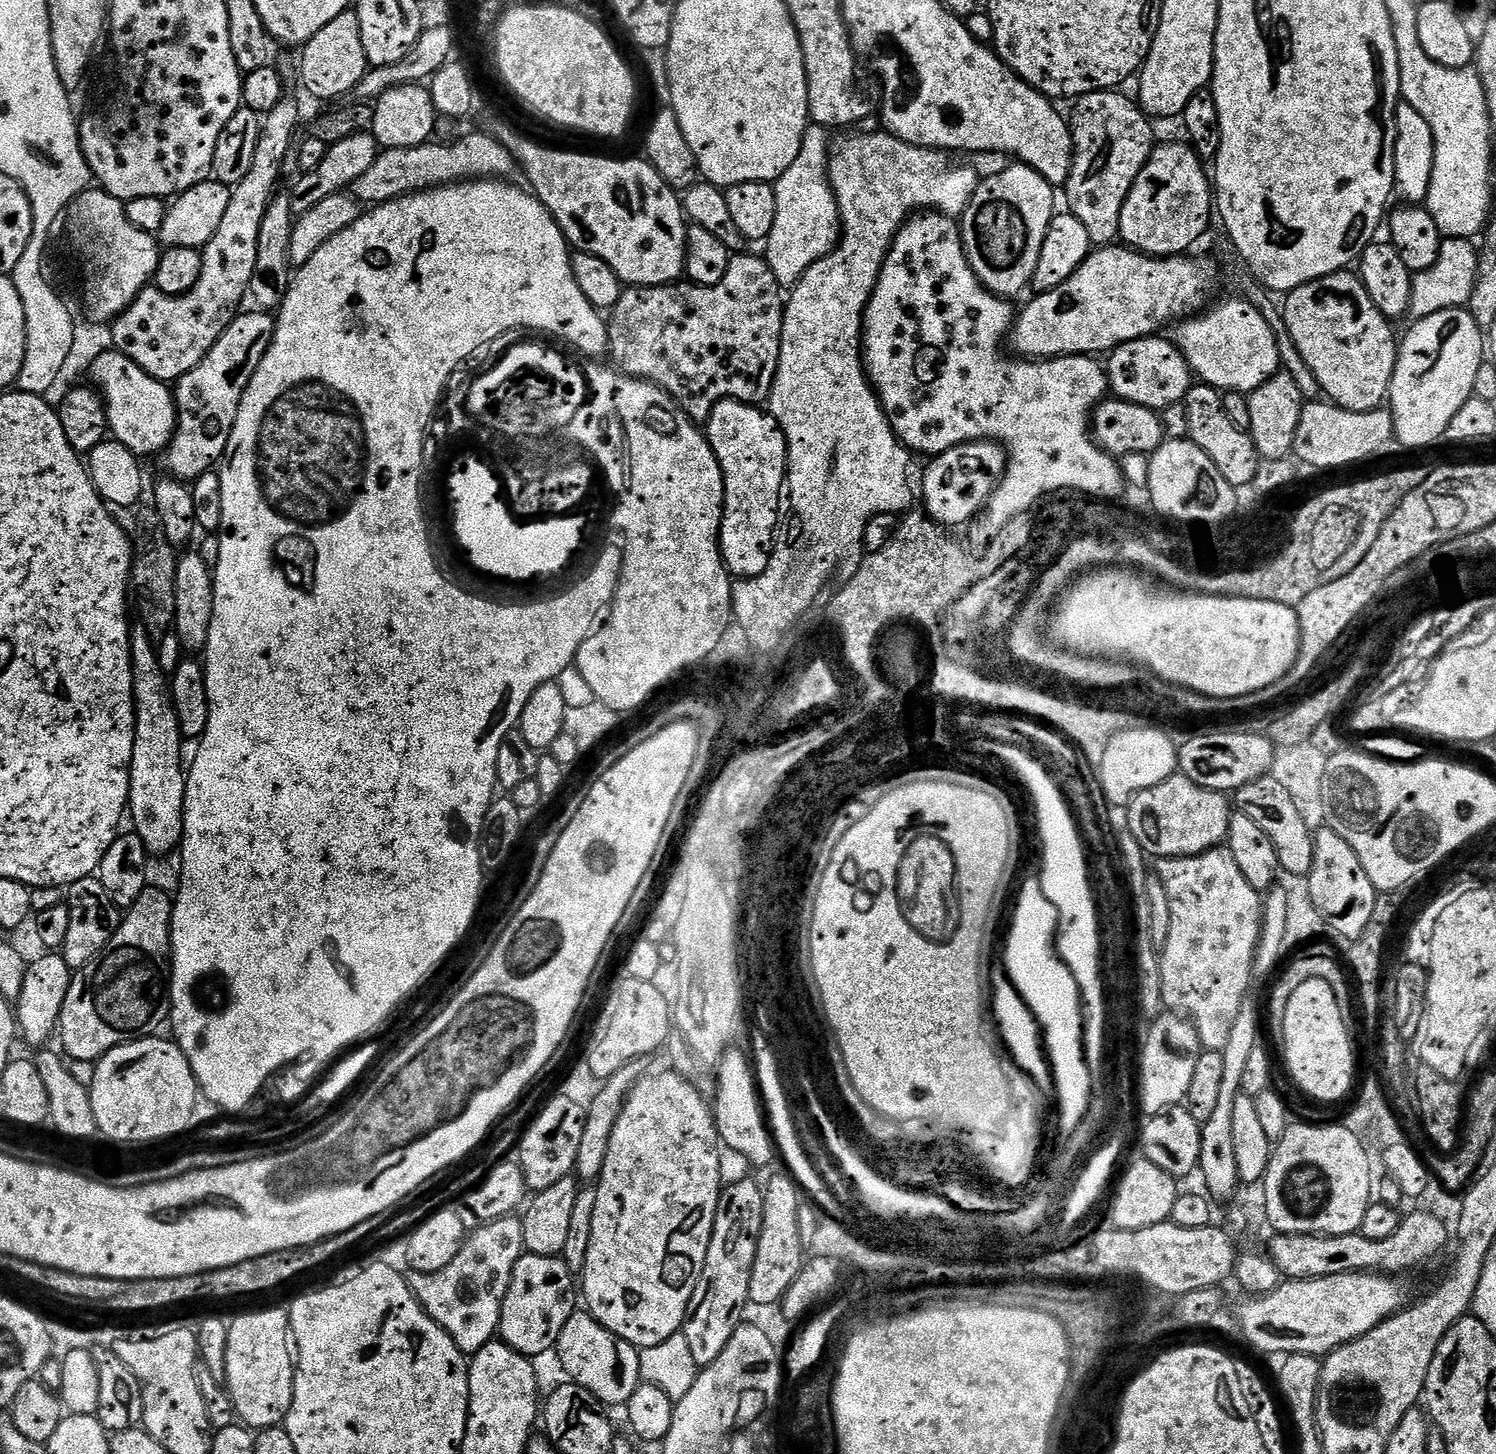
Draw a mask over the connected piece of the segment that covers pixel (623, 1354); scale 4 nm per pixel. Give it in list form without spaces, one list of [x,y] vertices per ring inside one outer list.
[[[587,1310],[573,1312],[566,1326],[562,1326],[562,1334],[554,1346],[554,1352],[560,1355],[560,1364],[568,1371],[567,1379],[590,1390],[590,1394],[598,1397],[605,1406],[624,1406],[642,1383],[638,1349],[603,1328]]]

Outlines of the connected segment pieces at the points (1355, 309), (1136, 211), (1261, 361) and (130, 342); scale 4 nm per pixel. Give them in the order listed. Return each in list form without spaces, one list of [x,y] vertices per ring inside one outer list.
[[[1355,271],[1335,272],[1326,278],[1298,286],[1287,293],[1282,311],[1298,354],[1320,383],[1321,393],[1331,403],[1351,412],[1373,412],[1387,401],[1388,387],[1396,365],[1398,336],[1392,333],[1393,325],[1378,310],[1378,306],[1370,302],[1370,294],[1366,294],[1366,286],[1362,286]]]
[[[1157,143],[1122,206],[1119,239],[1127,247],[1153,258],[1191,253],[1208,223],[1214,220],[1214,188],[1204,168],[1205,161],[1191,144]]]
[[[1235,299],[1213,303],[1199,314],[1181,319],[1175,325],[1174,343],[1203,383],[1224,392],[1249,394],[1281,371],[1281,360],[1274,333],[1262,314],[1246,299]]]
[[[277,99],[273,108],[267,109],[262,120],[258,151],[254,153],[254,163],[246,173],[246,178],[242,178],[242,182],[232,188],[232,197],[230,206],[226,208],[226,215],[222,218],[214,238],[210,238],[210,242],[205,244],[201,251],[202,274],[196,285],[184,296],[167,296],[154,286],[149,286],[121,316],[116,317],[111,325],[112,340],[116,343],[113,344],[115,351],[128,356],[135,364],[142,366],[142,370],[146,370],[146,374],[150,374],[154,379],[178,382],[188,372],[195,370],[224,335],[224,329],[232,323],[241,307],[240,299],[249,295],[254,278],[254,266],[258,262],[258,234],[262,230],[262,218],[266,218],[266,210],[277,195],[276,183],[280,180],[280,167],[283,166],[288,151],[293,151],[292,135],[295,134],[299,124],[300,108],[292,100]]]

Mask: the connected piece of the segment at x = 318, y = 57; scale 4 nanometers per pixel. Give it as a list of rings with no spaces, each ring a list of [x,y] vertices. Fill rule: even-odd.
[[[349,10],[338,14],[334,22],[326,22],[308,44],[303,45],[300,56],[300,76],[304,79],[304,88],[316,100],[336,100],[339,96],[355,93],[358,82],[367,74],[370,67],[366,58],[366,50],[362,50],[362,26],[358,26],[358,14]]]

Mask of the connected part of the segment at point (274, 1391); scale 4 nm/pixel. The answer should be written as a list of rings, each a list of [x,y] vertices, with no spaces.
[[[282,1307],[268,1308],[265,1312],[244,1312],[236,1321],[228,1324],[228,1349],[225,1352],[226,1388],[232,1395],[232,1404],[249,1429],[263,1430],[283,1425],[292,1405],[296,1362],[294,1348],[290,1343],[290,1325],[287,1311]]]

